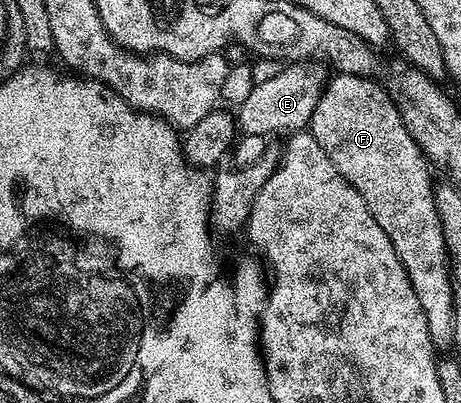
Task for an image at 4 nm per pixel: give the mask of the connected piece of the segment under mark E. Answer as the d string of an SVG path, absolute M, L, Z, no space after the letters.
M297 60L294 66L285 66L278 74L273 74L270 78L265 78L258 81L251 88L251 96L247 96L247 100L243 100L243 104L236 111L235 121L239 127L240 133L245 134L261 134L264 130L275 130L281 134L284 130L288 132L301 132L309 125L309 121L313 119L315 112L315 104L319 100L319 96L325 90L327 81L326 67L317 60Z

